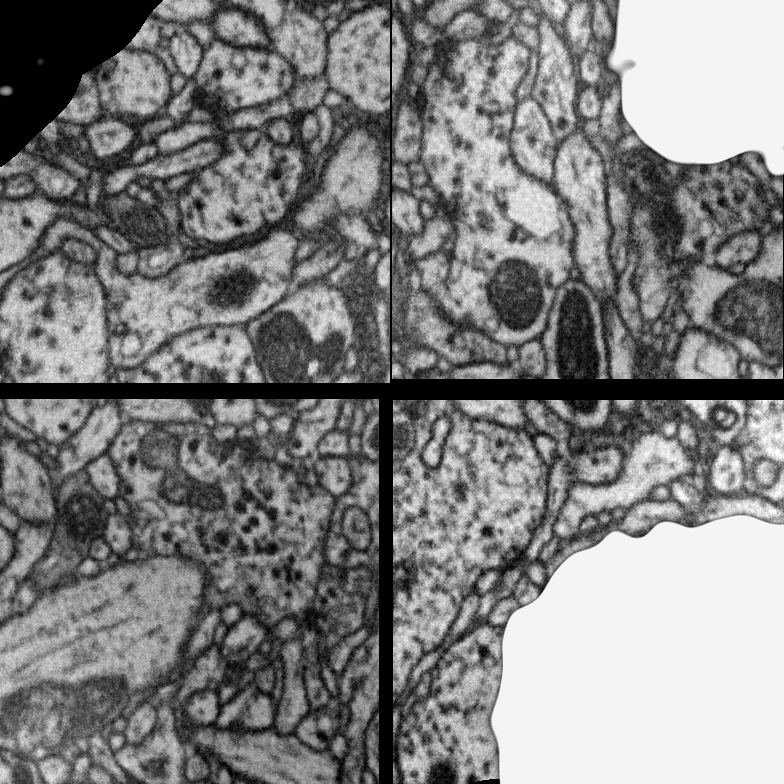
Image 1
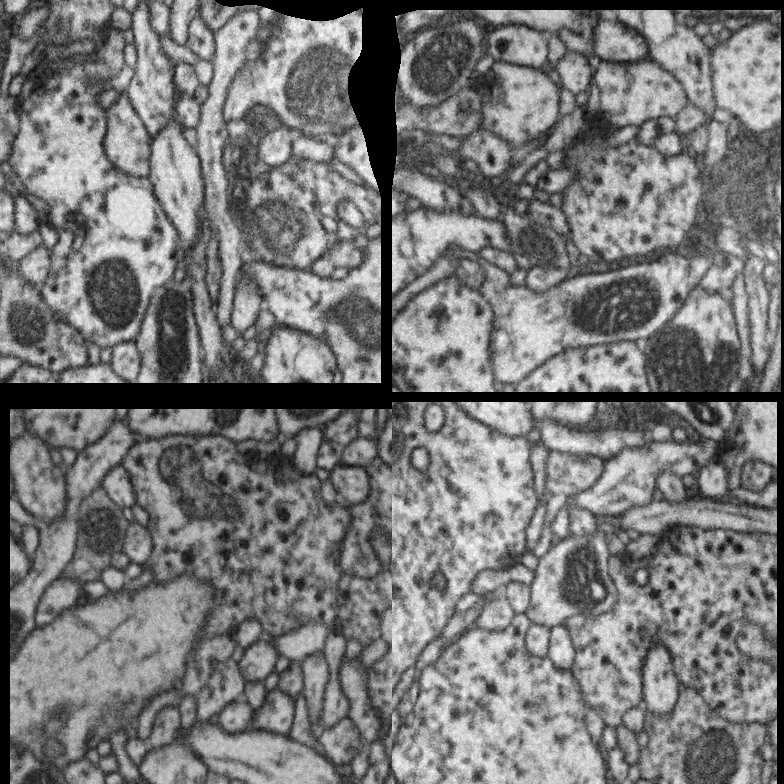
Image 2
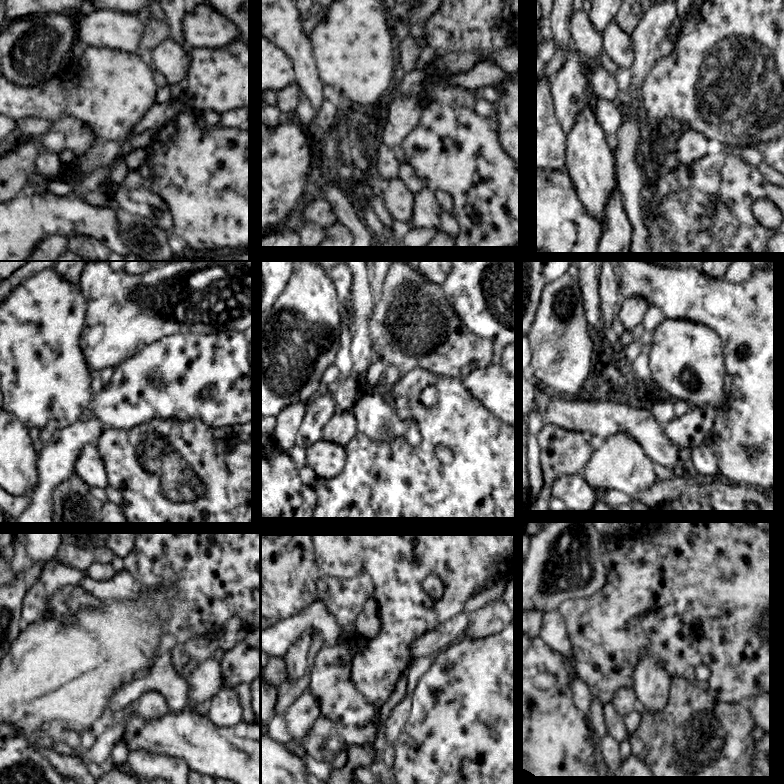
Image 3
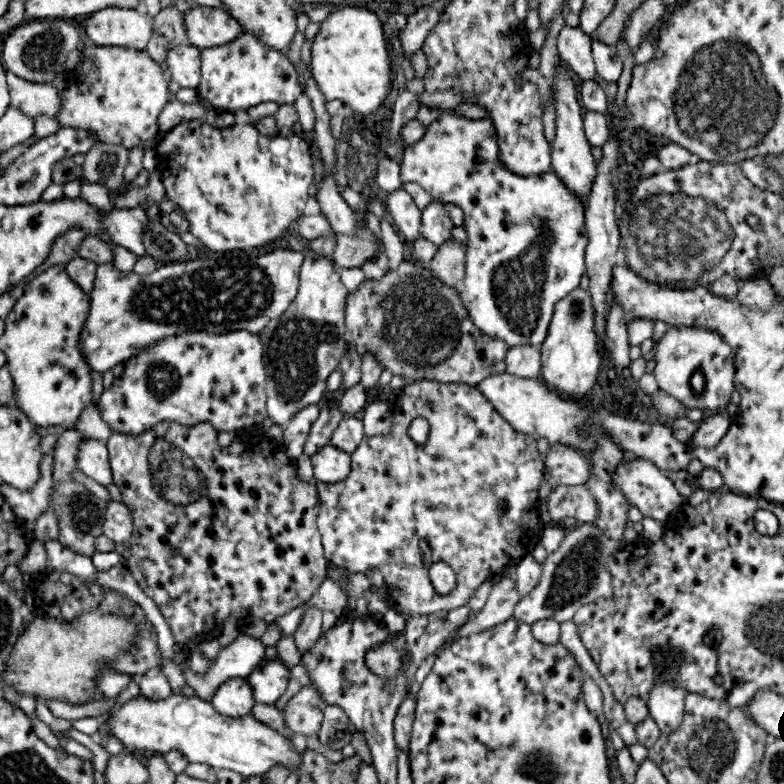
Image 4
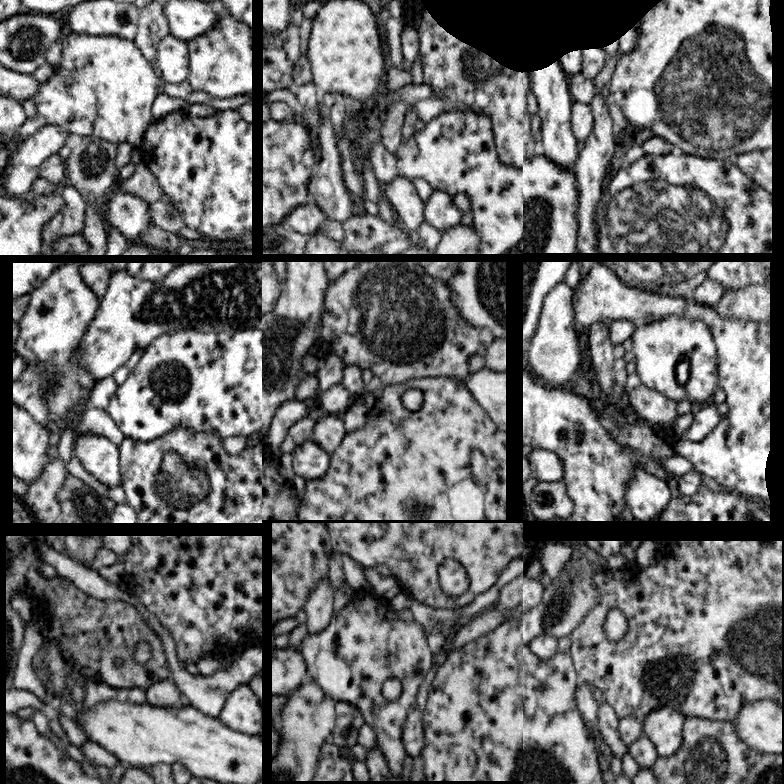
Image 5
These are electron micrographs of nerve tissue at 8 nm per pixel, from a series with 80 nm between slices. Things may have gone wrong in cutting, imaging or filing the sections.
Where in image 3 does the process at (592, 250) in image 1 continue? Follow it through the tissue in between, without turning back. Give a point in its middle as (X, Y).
(590, 163)

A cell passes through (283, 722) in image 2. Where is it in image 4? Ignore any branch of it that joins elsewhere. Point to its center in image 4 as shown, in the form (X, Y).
(268, 681)

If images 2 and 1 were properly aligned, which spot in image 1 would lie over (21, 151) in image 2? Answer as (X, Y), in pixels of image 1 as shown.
(424, 147)

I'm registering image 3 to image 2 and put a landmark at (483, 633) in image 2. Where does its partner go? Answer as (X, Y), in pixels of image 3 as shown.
(481, 636)

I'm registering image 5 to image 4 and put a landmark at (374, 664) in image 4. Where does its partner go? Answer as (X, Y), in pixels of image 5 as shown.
(384, 660)

